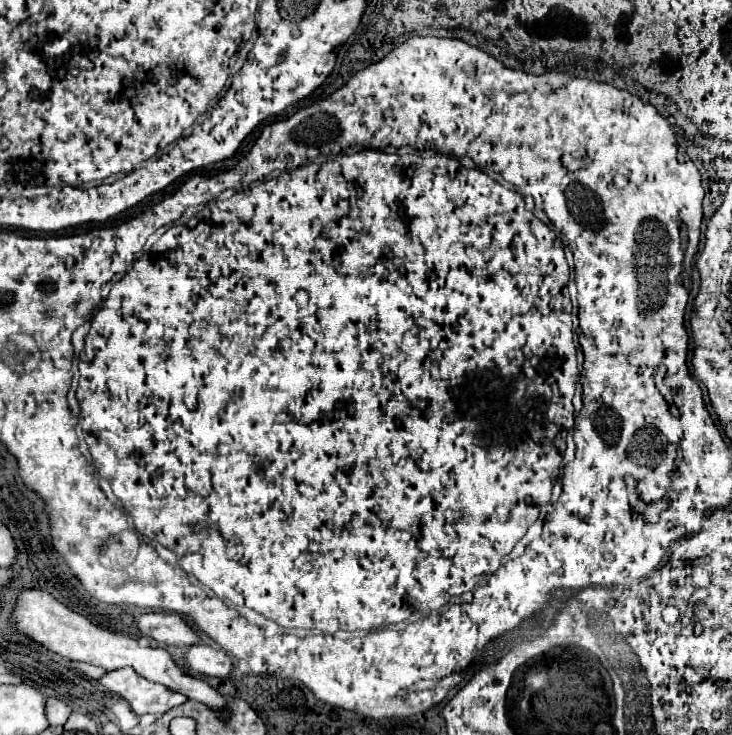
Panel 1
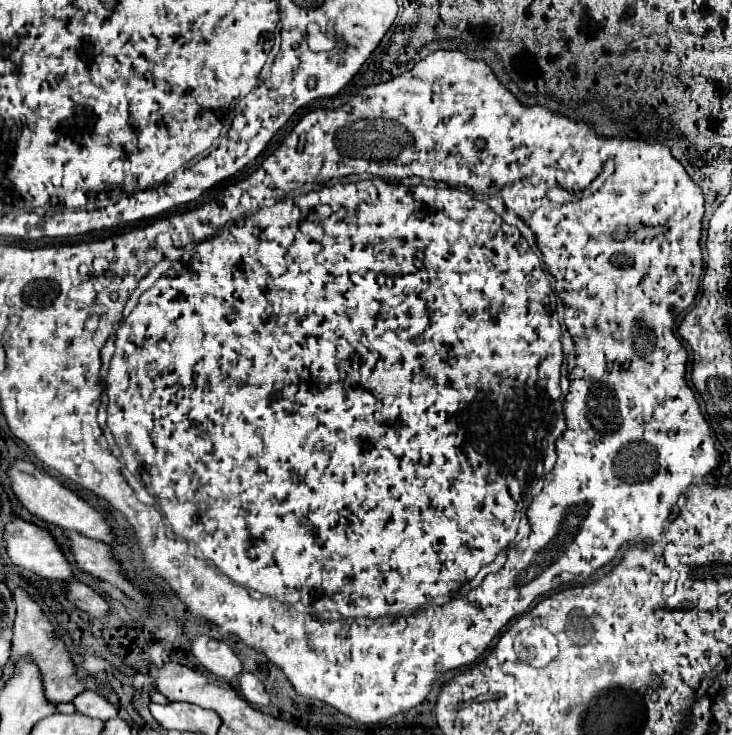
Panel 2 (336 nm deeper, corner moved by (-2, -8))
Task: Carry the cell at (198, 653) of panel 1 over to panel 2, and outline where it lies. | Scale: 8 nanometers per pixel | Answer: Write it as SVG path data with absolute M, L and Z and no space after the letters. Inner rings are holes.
M243 673L243 675L239 675L237 681L239 681L239 693L249 703L257 703L257 705L269 703L269 693L265 691L265 685L253 673Z

